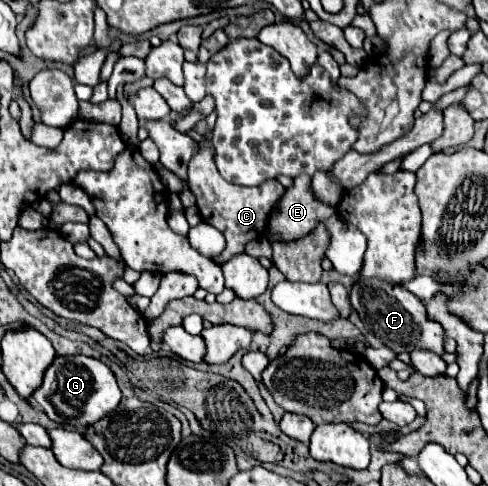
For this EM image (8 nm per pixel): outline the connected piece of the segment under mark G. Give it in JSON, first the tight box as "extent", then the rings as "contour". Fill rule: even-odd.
{"extent":[32,354,122,428],"contour":[[[84,354],[56,356],[44,372],[40,388],[36,388],[36,392],[32,394],[32,402],[38,404],[50,420],[58,422],[64,428],[82,428],[94,424],[108,412],[112,412],[120,404],[120,398],[122,392],[112,370],[104,362]]]}

